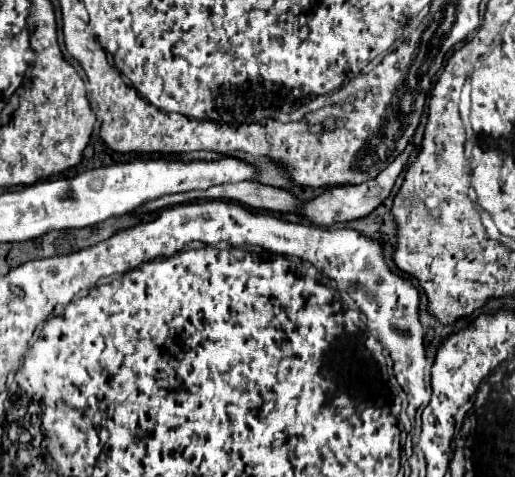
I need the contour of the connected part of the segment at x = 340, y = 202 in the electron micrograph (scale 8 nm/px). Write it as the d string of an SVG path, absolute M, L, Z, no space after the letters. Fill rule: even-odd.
M408 142L406 150L386 170L382 170L376 178L372 178L368 182L362 182L360 186L336 186L332 190L326 190L324 194L320 194L318 198L310 200L304 206L302 216L306 216L312 224L318 224L318 226L334 226L338 222L348 222L348 220L358 220L358 218L368 216L372 210L376 210L378 204L382 204L390 196L392 186L394 186L396 178L400 176L400 172L404 170L404 166L406 166L412 152L414 152L414 144Z

